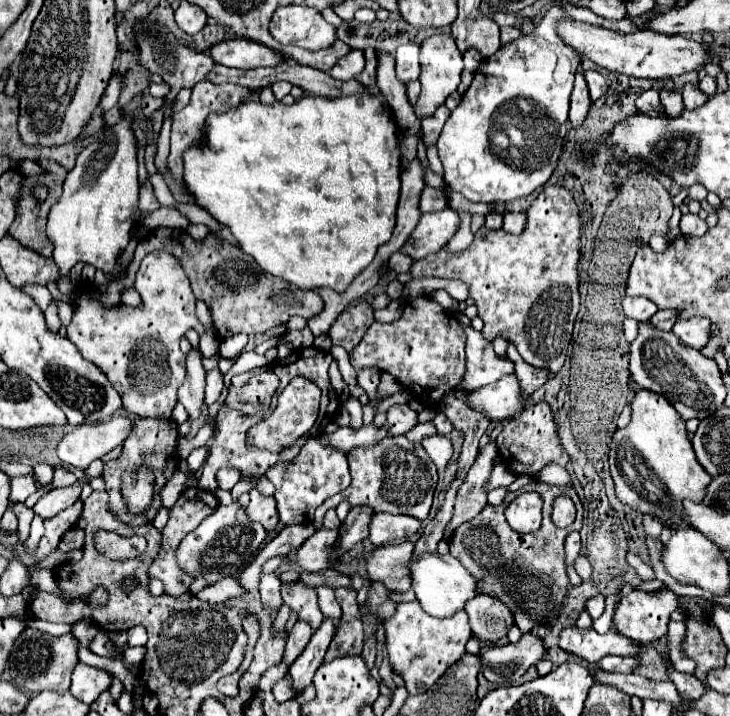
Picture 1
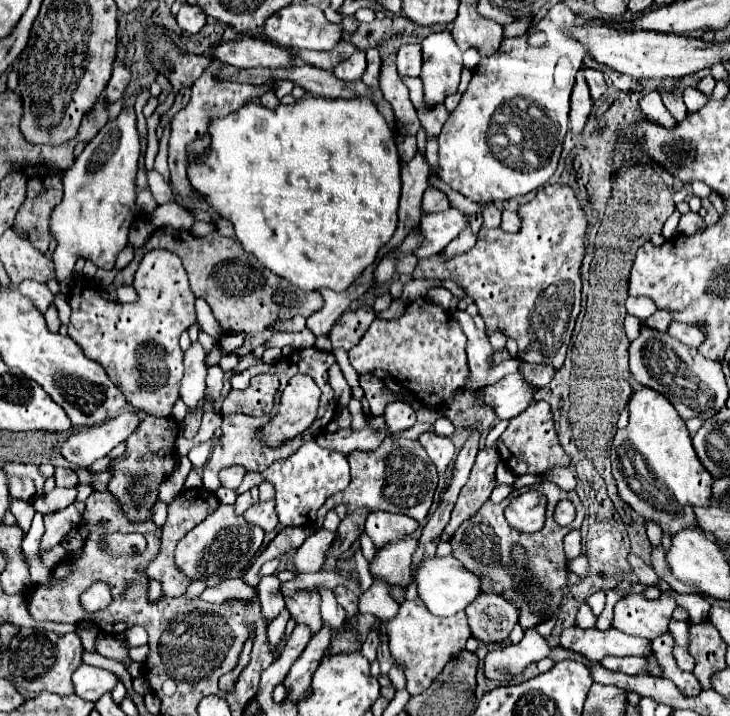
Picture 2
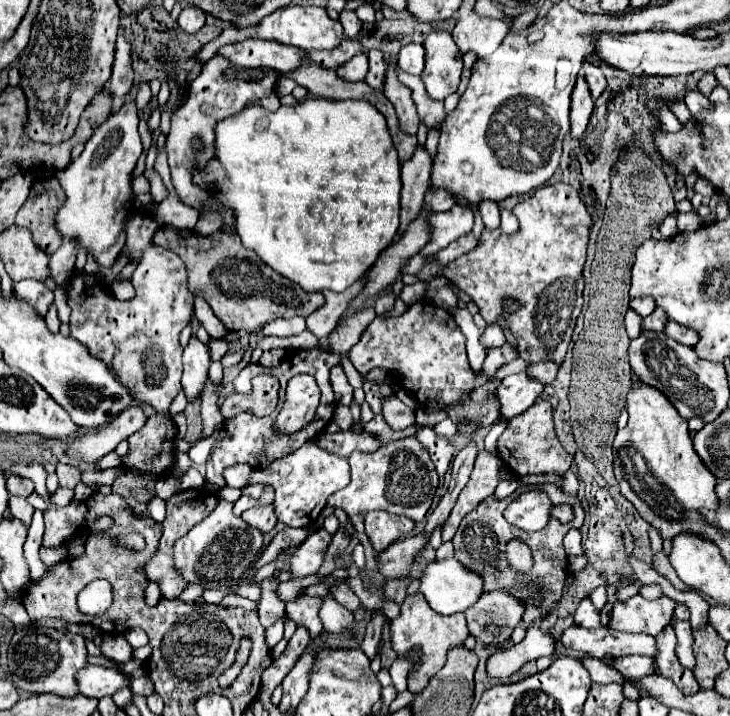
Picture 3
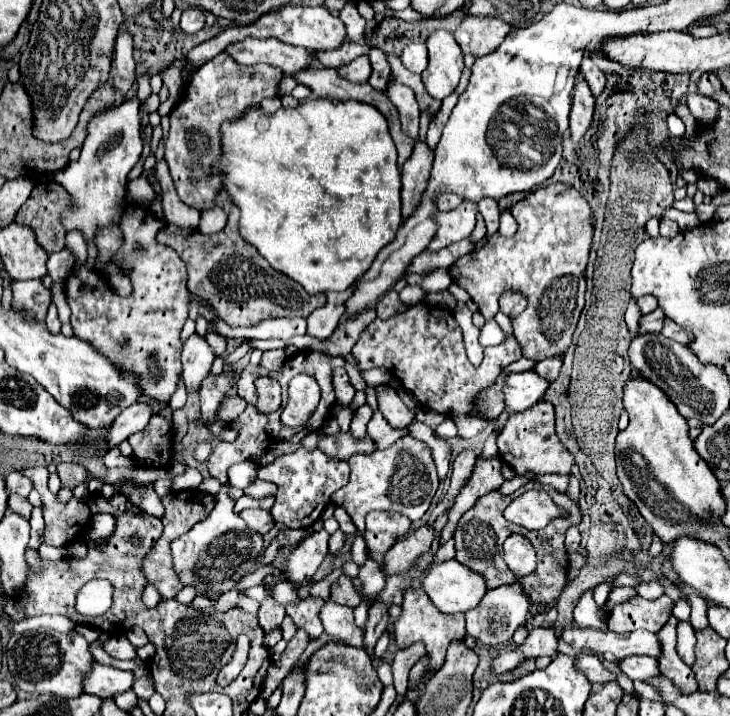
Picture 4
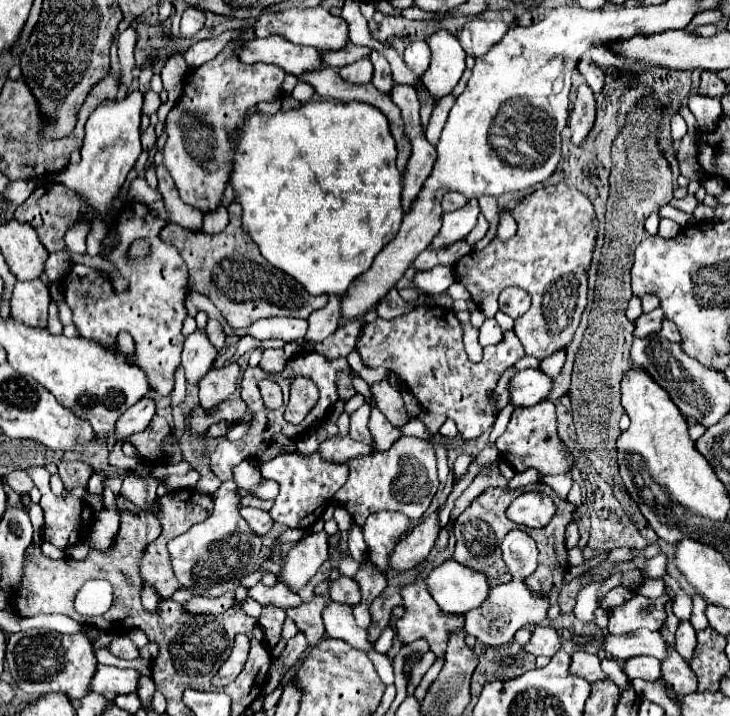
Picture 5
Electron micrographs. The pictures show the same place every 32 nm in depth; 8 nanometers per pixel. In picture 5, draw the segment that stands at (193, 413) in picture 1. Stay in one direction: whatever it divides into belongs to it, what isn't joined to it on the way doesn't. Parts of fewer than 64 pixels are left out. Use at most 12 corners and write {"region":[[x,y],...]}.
{"region":[[206,330],[186,336],[182,366],[198,382],[218,356]]}

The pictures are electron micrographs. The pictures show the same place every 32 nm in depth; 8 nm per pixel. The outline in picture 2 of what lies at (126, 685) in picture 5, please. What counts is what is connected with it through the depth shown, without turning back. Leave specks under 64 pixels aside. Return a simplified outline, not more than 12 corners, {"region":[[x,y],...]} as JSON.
{"region":[[82,664],[74,672],[76,696],[98,700],[122,682],[114,672]]}

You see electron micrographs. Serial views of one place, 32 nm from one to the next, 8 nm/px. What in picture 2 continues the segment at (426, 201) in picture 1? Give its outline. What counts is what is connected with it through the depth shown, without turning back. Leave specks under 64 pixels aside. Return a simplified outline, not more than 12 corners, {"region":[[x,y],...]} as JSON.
{"region":[[430,186],[424,192],[424,212],[442,212],[450,200],[442,190]]}

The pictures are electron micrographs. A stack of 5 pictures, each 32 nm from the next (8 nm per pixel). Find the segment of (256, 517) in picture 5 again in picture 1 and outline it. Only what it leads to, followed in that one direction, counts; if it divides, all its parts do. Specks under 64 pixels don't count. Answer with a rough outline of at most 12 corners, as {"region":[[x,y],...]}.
{"region":[[250,490],[246,514],[268,532],[276,528],[276,500]]}

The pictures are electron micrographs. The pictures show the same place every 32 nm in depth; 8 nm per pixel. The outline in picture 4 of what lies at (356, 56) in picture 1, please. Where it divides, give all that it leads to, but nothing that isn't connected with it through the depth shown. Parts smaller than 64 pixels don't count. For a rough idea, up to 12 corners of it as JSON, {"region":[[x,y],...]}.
{"region":[[368,56],[338,70],[342,78],[358,84],[368,82],[372,74]]}

